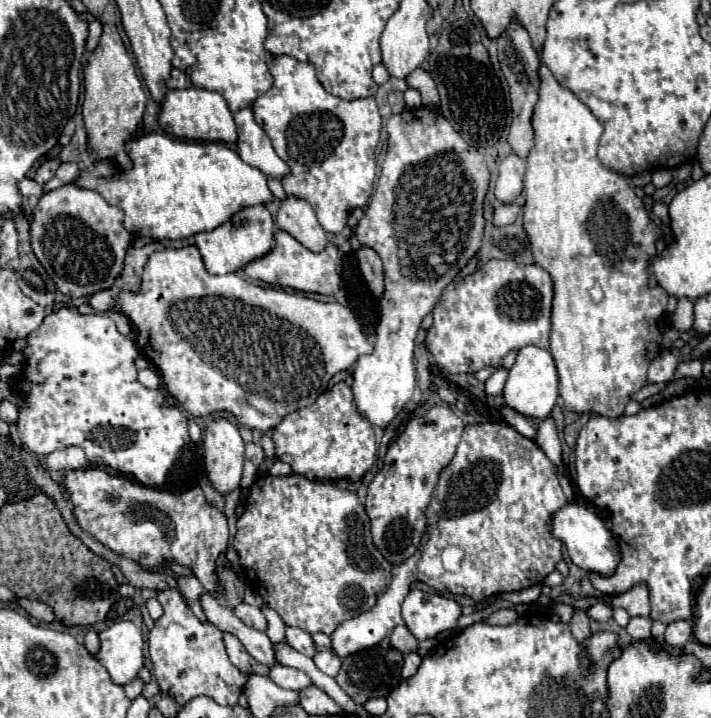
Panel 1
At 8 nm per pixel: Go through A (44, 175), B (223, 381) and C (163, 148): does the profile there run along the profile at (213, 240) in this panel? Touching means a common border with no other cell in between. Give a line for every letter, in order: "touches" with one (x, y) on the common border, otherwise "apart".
A: apart
B: touches (203, 262)
C: touches (228, 219)

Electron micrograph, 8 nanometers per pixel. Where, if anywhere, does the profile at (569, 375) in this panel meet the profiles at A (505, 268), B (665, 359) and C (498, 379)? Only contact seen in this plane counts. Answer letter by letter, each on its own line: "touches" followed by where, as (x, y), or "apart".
A: touches (552, 299)
B: touches (649, 366)
C: apart

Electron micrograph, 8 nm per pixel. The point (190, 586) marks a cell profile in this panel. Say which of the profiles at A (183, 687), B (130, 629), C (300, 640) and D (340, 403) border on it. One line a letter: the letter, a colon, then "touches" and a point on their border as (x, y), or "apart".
A: touches (191, 608)
B: apart
C: apart
D: apart

